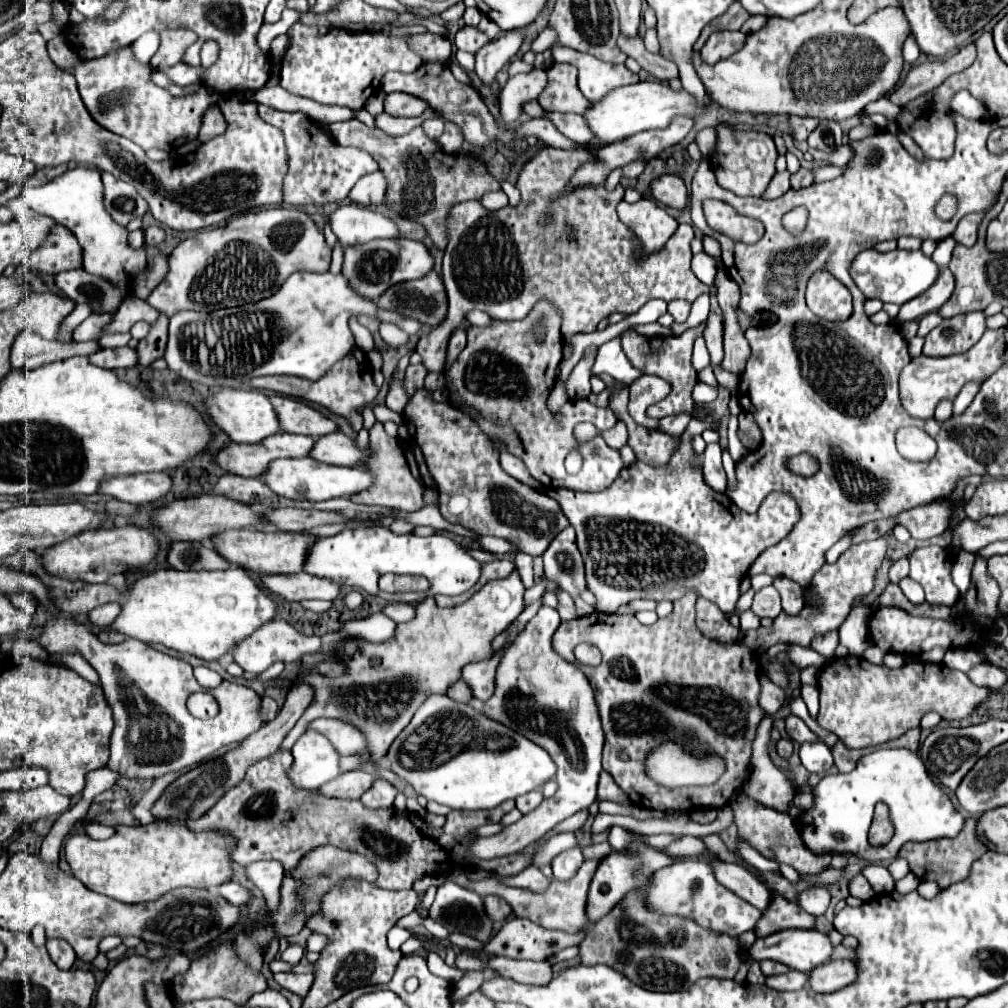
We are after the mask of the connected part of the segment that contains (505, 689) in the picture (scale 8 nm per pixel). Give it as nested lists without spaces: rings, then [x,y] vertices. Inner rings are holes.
[[[539,608],[535,618],[525,626],[519,638],[507,648],[495,676],[495,694],[485,704],[485,714],[503,722],[515,732],[527,736],[549,752],[557,764],[557,792],[545,798],[541,806],[525,814],[519,822],[505,826],[499,834],[489,838],[477,838],[467,850],[467,858],[493,860],[523,852],[527,846],[539,842],[559,822],[575,812],[589,808],[597,800],[597,782],[603,750],[603,730],[599,712],[595,706],[593,690],[585,674],[559,658],[551,646],[551,636],[559,628],[559,612],[555,608]],[[527,720],[527,728],[525,728]]]

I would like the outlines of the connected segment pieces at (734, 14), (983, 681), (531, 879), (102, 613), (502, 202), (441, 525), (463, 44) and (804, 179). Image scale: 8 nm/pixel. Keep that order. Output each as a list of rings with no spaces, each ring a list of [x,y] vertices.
[[[733,2],[729,6],[727,14],[721,14],[719,18],[715,18],[711,24],[707,24],[703,28],[703,34],[695,42],[695,50],[701,50],[703,48],[703,44],[711,36],[711,32],[717,32],[717,30],[739,30],[747,18],[749,18],[747,10],[743,10],[743,6],[739,6],[739,2]]]
[[[983,662],[983,664],[977,664],[973,666],[969,672],[967,672],[969,680],[977,686],[989,686],[989,688],[999,688],[1007,682],[1007,676],[1001,668],[989,664],[989,662]]]
[[[527,866],[523,872],[515,874],[515,876],[507,876],[501,880],[501,884],[505,886],[517,886],[517,888],[529,888],[535,892],[543,892],[549,886],[549,878],[545,878],[535,866]]]
[[[111,602],[111,604],[105,604],[105,606],[99,606],[99,608],[91,610],[89,612],[89,622],[97,628],[107,628],[117,614],[119,614],[119,604]]]
[[[503,190],[491,192],[491,194],[485,194],[479,202],[481,202],[483,208],[487,208],[487,210],[491,210],[491,212],[497,212],[497,210],[501,210],[503,206],[507,206],[507,194],[503,194]]]
[[[425,486],[425,506],[413,514],[405,514],[405,520],[411,522],[413,526],[433,526],[435,530],[445,530],[445,532],[453,532],[459,536],[467,536],[475,540],[475,532],[463,528],[463,526],[455,526],[455,524],[447,524],[445,518],[441,518],[439,508],[435,506],[437,502],[437,492],[429,486]]]
[[[463,26],[457,34],[455,34],[455,46],[459,50],[465,50],[465,52],[475,52],[479,50],[481,46],[485,46],[489,42],[489,38],[477,30],[477,26]]]
[[[799,168],[795,174],[791,174],[791,188],[805,188],[813,184],[813,174],[807,168]]]

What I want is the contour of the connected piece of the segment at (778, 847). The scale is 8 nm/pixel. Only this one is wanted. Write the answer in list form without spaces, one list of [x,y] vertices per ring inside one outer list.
[[[739,788],[731,800],[729,800],[729,806],[733,810],[734,821],[738,829],[739,836],[745,836],[763,856],[779,862],[779,864],[789,864],[793,866],[799,874],[809,874],[809,876],[817,876],[821,874],[823,870],[827,870],[829,862],[831,862],[831,856],[815,856],[811,850],[807,850],[807,846],[801,844],[801,838],[799,838],[799,832],[795,828],[795,822],[789,814],[783,814],[783,812],[777,812],[777,810],[771,810],[767,806],[763,806],[761,802],[749,798],[743,788]]]

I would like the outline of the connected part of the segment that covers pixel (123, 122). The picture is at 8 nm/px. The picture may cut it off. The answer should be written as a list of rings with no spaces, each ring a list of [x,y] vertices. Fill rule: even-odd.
[[[57,36],[47,44],[49,56],[59,68],[69,70],[75,78],[79,74],[79,94],[93,120],[97,124],[103,124],[103,128],[133,140],[143,150],[159,148],[165,152],[173,152],[179,142],[183,146],[197,140],[205,110],[219,98],[213,90],[207,90],[207,86],[201,86],[197,94],[187,94],[187,98],[175,98],[167,90],[157,88],[157,84],[153,84],[151,80],[151,66],[143,62],[139,64],[139,60],[135,60],[131,52],[131,46],[111,50],[101,58],[79,62],[77,54],[63,36]]]

